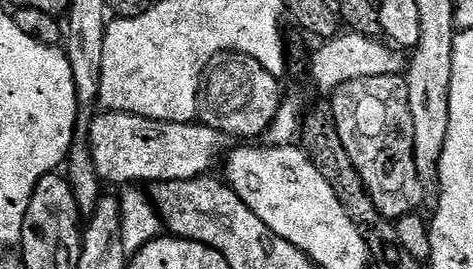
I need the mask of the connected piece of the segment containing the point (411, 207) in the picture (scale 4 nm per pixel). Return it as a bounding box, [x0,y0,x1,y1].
[329,75,425,219]

